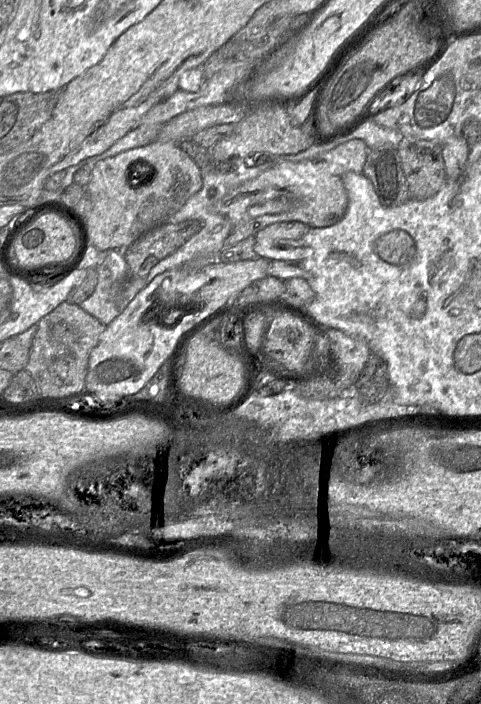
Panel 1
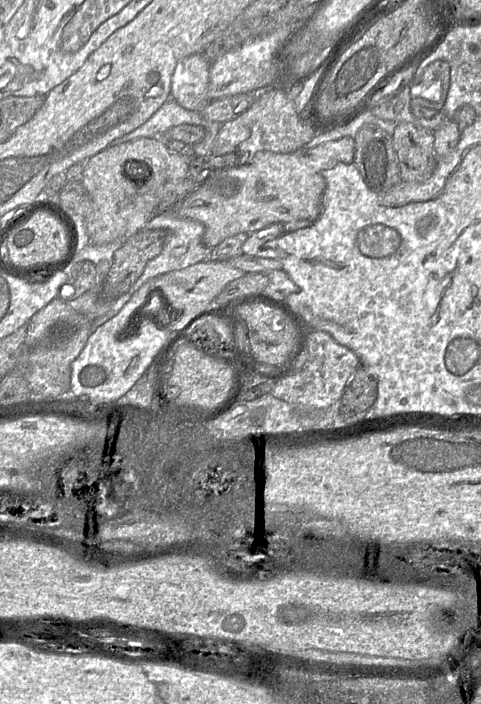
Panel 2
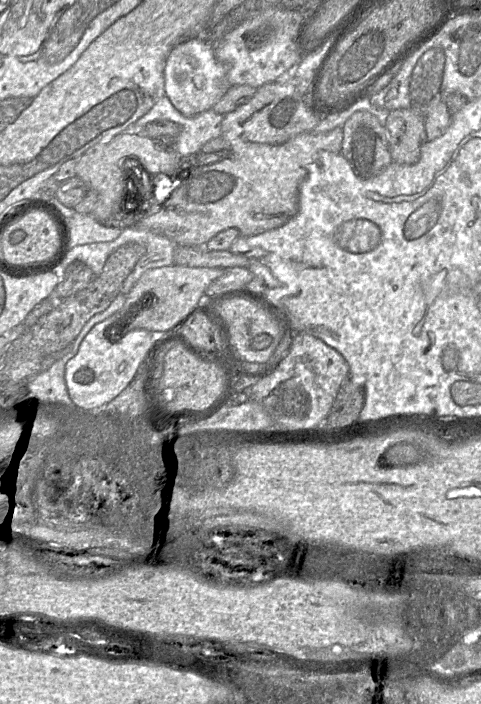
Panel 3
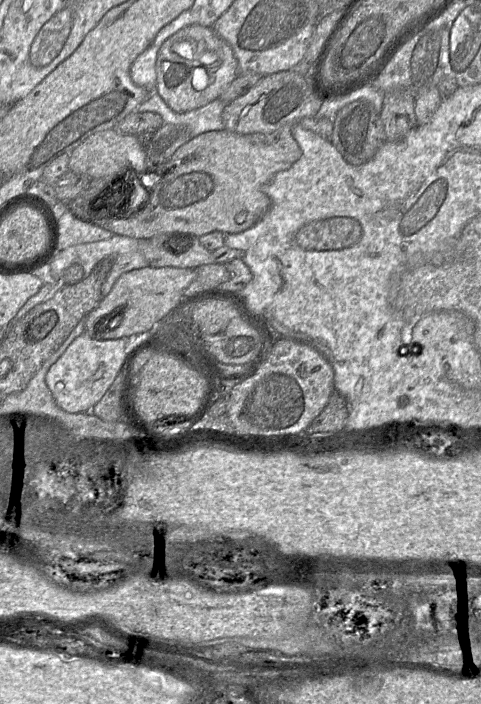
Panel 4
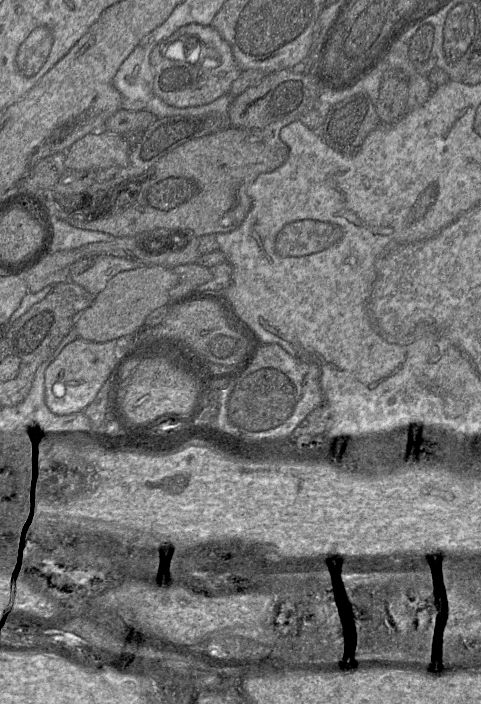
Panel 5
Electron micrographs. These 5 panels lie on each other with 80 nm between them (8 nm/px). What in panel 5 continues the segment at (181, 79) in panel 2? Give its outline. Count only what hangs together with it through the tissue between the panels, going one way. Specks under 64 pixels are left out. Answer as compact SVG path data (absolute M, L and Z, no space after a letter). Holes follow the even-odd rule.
M192 23L182 26L167 40L156 45L149 59L154 71L154 95L175 107L199 106L216 100L229 92L233 81L241 73L230 45L211 25Z

